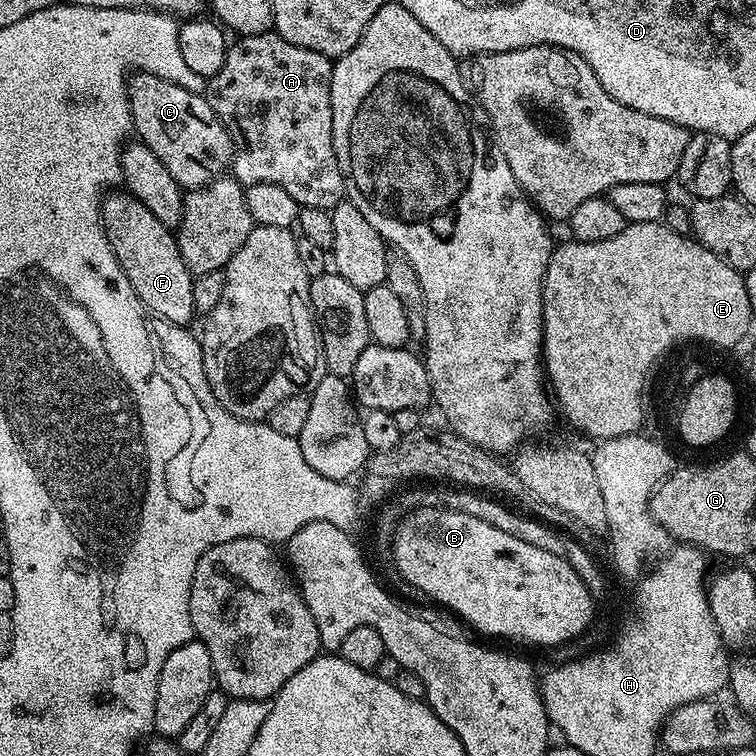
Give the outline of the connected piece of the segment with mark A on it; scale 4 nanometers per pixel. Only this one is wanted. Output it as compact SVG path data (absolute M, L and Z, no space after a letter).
M269 30L257 36L239 37L229 47L226 54L226 62L222 62L222 70L214 74L206 84L206 99L214 110L214 114L220 116L230 135L232 135L232 162L230 172L241 185L247 186L258 182L274 183L286 190L296 203L303 207L318 207L331 210L345 199L344 175L338 166L338 158L334 154L334 118L332 117L332 66L333 61L329 57L318 54L314 50L306 50L302 46L294 46L294 42L286 42L286 38L277 36L275 31Z

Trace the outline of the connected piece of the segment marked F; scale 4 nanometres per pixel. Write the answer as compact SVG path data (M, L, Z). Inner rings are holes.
M127 190L109 191L101 199L100 220L104 223L104 237L110 242L124 279L134 286L140 303L153 317L170 324L191 325L196 312L192 293L194 277L186 262L182 262L173 229L158 222L158 218L154 218L154 214Z

